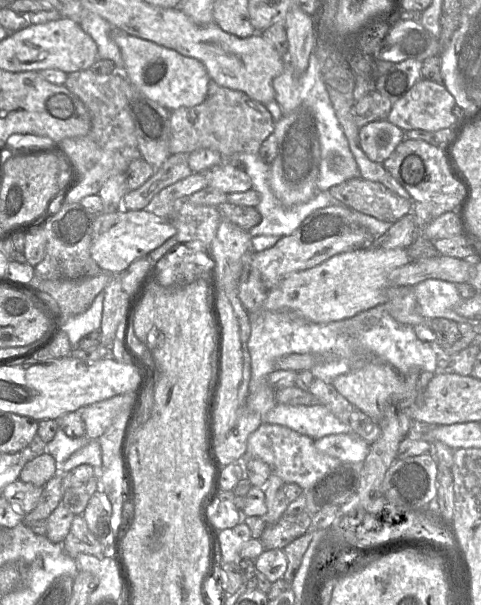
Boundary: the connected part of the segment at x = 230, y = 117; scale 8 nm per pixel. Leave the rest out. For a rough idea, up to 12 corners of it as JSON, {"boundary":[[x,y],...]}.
{"boundary":[[212,79],[204,102],[170,111],[171,155],[258,153],[265,105]]}

